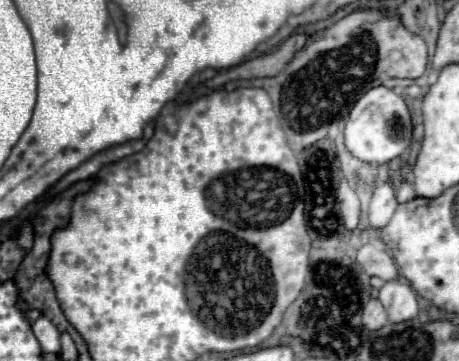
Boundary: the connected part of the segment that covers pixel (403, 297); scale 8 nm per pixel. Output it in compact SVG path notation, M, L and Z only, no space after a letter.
M402 280L384 282L384 286L380 288L380 294L378 294L378 300L386 308L388 320L392 324L404 322L404 320L412 320L418 314L416 292L412 290L410 284L402 282Z

